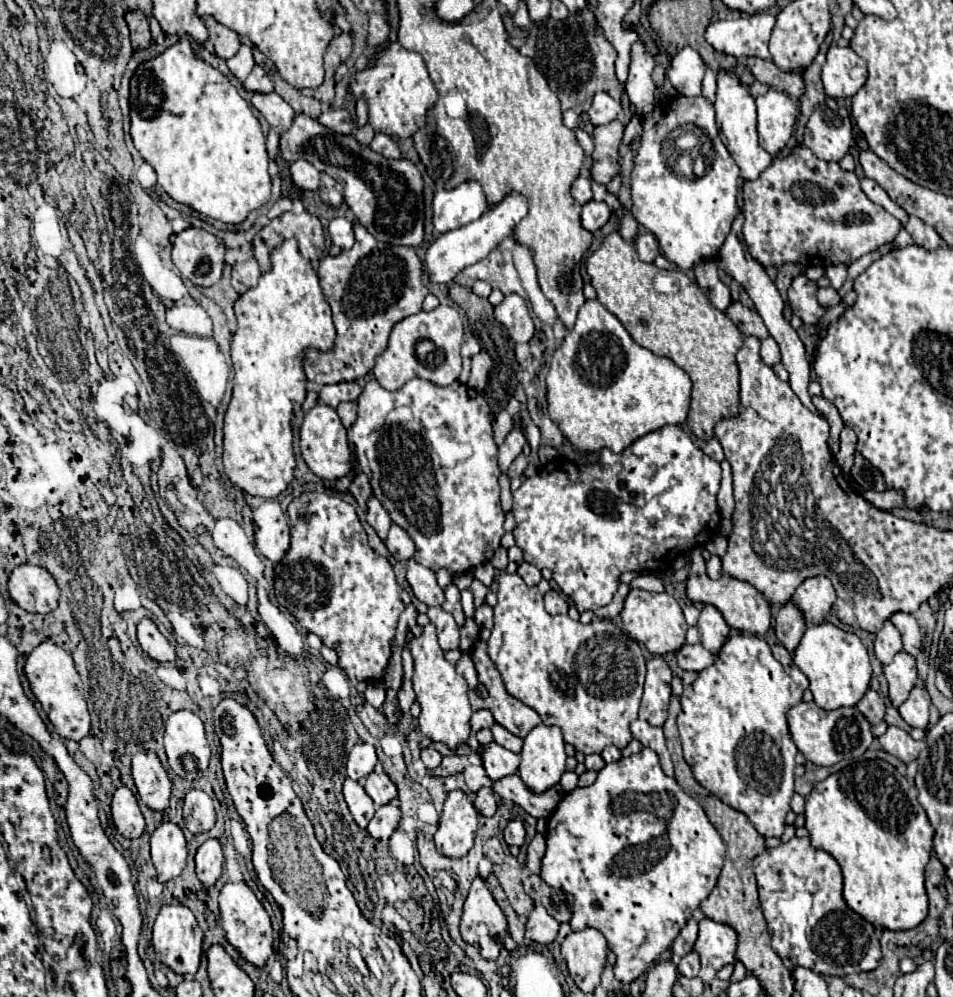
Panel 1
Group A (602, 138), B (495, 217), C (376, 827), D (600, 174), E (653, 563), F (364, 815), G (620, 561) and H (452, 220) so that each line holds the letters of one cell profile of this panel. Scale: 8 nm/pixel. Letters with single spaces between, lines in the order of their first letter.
A D
B
C
E G
F
H

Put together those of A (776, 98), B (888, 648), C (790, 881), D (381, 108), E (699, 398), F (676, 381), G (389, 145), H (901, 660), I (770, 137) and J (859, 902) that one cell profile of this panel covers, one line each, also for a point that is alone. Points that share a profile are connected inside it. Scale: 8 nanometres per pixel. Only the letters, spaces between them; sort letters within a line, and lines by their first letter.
A I
B
C
D
E
F
G
H
J

